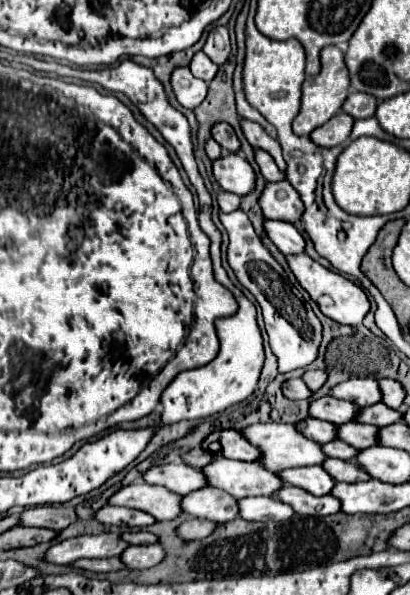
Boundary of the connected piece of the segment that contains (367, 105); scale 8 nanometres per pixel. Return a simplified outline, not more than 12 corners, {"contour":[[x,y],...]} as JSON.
{"contour":[[349,94],[343,112],[355,120],[373,116],[377,100]]}

